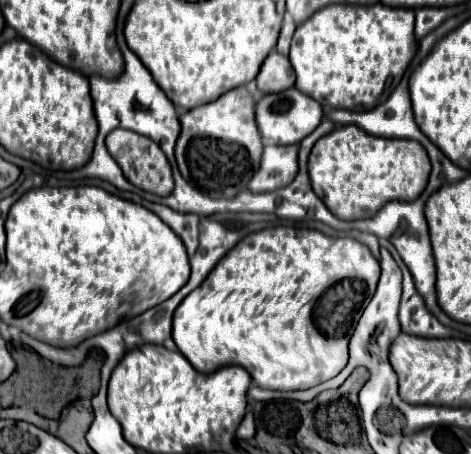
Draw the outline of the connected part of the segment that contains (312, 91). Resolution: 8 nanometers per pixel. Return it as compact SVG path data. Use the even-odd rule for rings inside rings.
M384 4L324 6L296 28L290 44L296 88L318 100L324 108L346 108L356 112L382 104L398 86L398 80L402 80L414 54L414 10L390 8Z

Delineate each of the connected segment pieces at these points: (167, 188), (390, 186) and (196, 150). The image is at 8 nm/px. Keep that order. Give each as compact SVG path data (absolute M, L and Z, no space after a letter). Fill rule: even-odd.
M116 128L106 136L106 148L110 152L110 156L116 160L116 164L122 168L124 176L138 188L146 190L146 192L154 192L158 196L168 196L174 188L174 180L172 180L172 168L164 156L164 152L160 150L160 146L156 142L152 142L150 138L136 134L132 130L126 128Z
M338 126L322 136L308 160L312 190L340 220L370 218L390 200L416 200L426 188L430 160L416 140L378 138L358 126Z
M240 86L180 116L182 132L176 142L178 170L202 194L210 198L232 198L246 188L250 176L258 170L262 142L254 124L254 104L256 100Z

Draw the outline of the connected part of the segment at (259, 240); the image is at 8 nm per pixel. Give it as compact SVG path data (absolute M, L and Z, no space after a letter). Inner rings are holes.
M276 226L276 228L266 228L266 230L260 230L260 232L252 232L248 234L246 238L242 238L222 260L220 264L208 274L208 278L194 290L186 296L186 300L180 302L180 306L176 308L174 312L174 324L172 324L172 338L178 346L178 350L190 360L190 364L198 370L198 372L214 372L226 364L240 364L244 366L250 374L252 374L252 380L260 386L260 388L268 388L268 390L306 390L306 388L312 388L316 384L322 384L330 378L334 378L344 366L346 366L346 360L348 360L348 336L344 336L352 322L358 320L358 314L362 312L364 304L374 296L374 292L366 294L366 288L356 288L356 282L340 282L344 278L350 278L350 280L364 280L368 284L370 290L376 288L378 284L378 278L380 278L380 264L378 260L372 256L372 252L358 240L354 238L332 238L332 236L326 236L318 230L310 230L310 228L292 228L292 226ZM312 308L314 312L336 312L336 336L344 336L344 338L326 338L322 336L314 322L312 322Z

